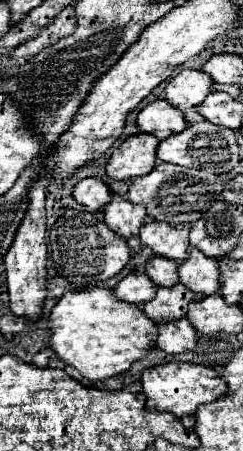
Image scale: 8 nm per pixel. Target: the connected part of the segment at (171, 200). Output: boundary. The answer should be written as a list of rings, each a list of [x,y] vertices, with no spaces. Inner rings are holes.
[[[158,163],[152,173],[144,177],[136,177],[126,193],[130,203],[146,205],[146,211],[156,221],[166,221],[170,225],[194,223],[198,221],[212,201],[220,197],[224,189],[224,181],[220,175],[212,175],[200,169],[188,169],[172,163]]]

